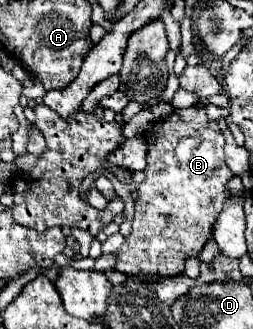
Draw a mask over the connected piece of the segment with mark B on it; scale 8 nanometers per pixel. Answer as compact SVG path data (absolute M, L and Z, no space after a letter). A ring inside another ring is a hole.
M188 107L176 109L168 119L154 125L144 135L148 143L148 165L144 169L146 179L138 187L136 213L132 231L124 237L122 247L116 251L116 271L124 275L158 275L172 277L184 271L186 257L198 257L200 249L212 237L212 225L218 219L226 201L226 183L232 177L224 161L224 135L218 121L208 119L206 109Z

